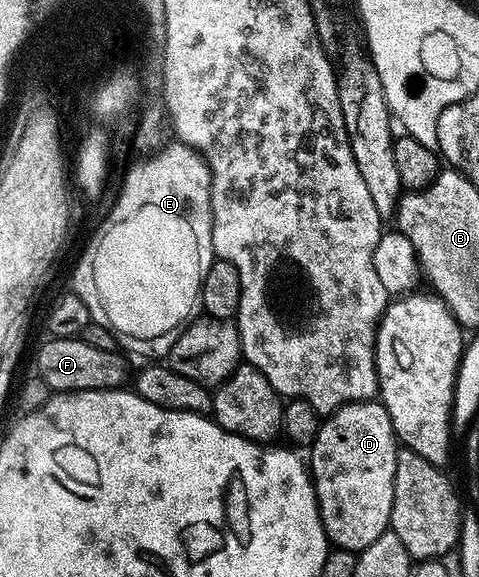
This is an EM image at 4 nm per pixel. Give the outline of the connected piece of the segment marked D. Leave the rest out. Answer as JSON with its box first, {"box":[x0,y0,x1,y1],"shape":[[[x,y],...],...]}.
{"box":[310,399,398,554],"shape":[[[375,399],[343,404],[321,423],[310,451],[312,485],[328,539],[337,549],[359,554],[390,528],[398,451],[390,414]]]}

